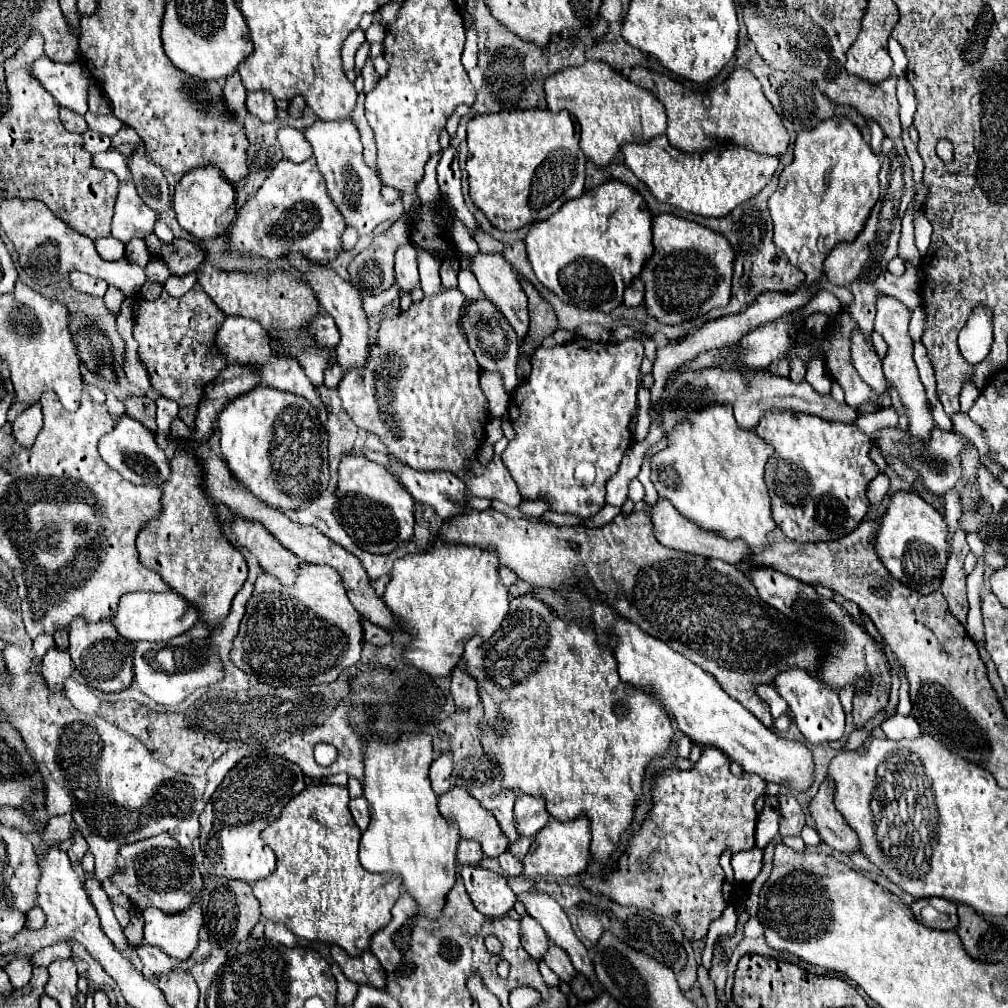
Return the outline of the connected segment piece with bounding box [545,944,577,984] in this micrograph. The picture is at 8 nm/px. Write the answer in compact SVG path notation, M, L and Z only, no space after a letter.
M549 944L549 952L545 954L545 964L559 976L559 980L561 982L571 982L575 976L577 976L577 972L575 972L575 968L573 968L573 964L571 964L571 960L569 960L569 956L559 948L559 946L555 946L555 944Z

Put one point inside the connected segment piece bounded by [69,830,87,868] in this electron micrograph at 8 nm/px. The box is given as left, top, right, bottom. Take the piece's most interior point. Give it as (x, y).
(79, 846)

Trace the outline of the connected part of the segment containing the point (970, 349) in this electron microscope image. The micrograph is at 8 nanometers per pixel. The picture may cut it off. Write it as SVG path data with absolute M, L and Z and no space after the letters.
M979 308L971 314L965 328L959 332L959 350L969 364L979 364L991 350L993 330L991 330L991 312Z

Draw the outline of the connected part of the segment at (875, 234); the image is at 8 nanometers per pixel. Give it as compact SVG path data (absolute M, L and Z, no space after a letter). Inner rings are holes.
M883 140L883 156L881 156L881 198L871 210L869 220L865 222L863 232L851 244L839 244L829 258L825 260L823 274L833 286L851 286L855 280L875 282L885 270L887 262L897 256L897 244L901 234L901 218L905 208L913 198L913 178L911 178L911 162L905 154L903 140Z

